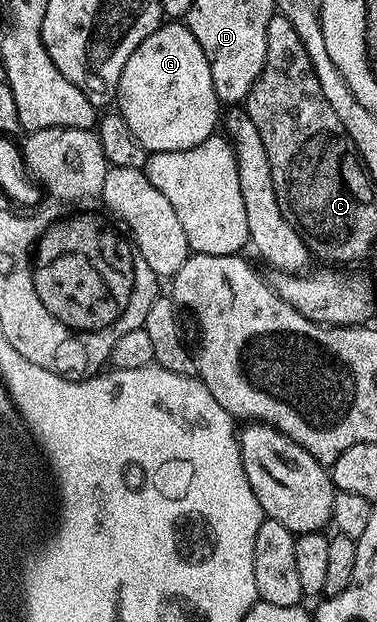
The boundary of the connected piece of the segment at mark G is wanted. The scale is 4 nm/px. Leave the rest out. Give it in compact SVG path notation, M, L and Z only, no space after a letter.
M165 21L131 57L127 57L127 65L123 65L123 73L117 86L116 110L127 121L127 129L144 145L146 152L182 151L191 149L219 127L219 100L215 93L215 85L211 81L211 65L188 26L181 21Z

